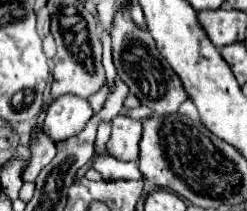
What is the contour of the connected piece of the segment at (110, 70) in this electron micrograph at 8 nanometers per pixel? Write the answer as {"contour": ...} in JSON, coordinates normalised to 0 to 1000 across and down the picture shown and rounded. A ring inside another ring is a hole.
{"contour":[[[429,147],[413,152],[413,213],[417,213],[413,299],[437,384],[437,422],[453,422],[466,365],[474,355],[474,336],[453,265],[453,180],[445,161],[437,161]]]}

